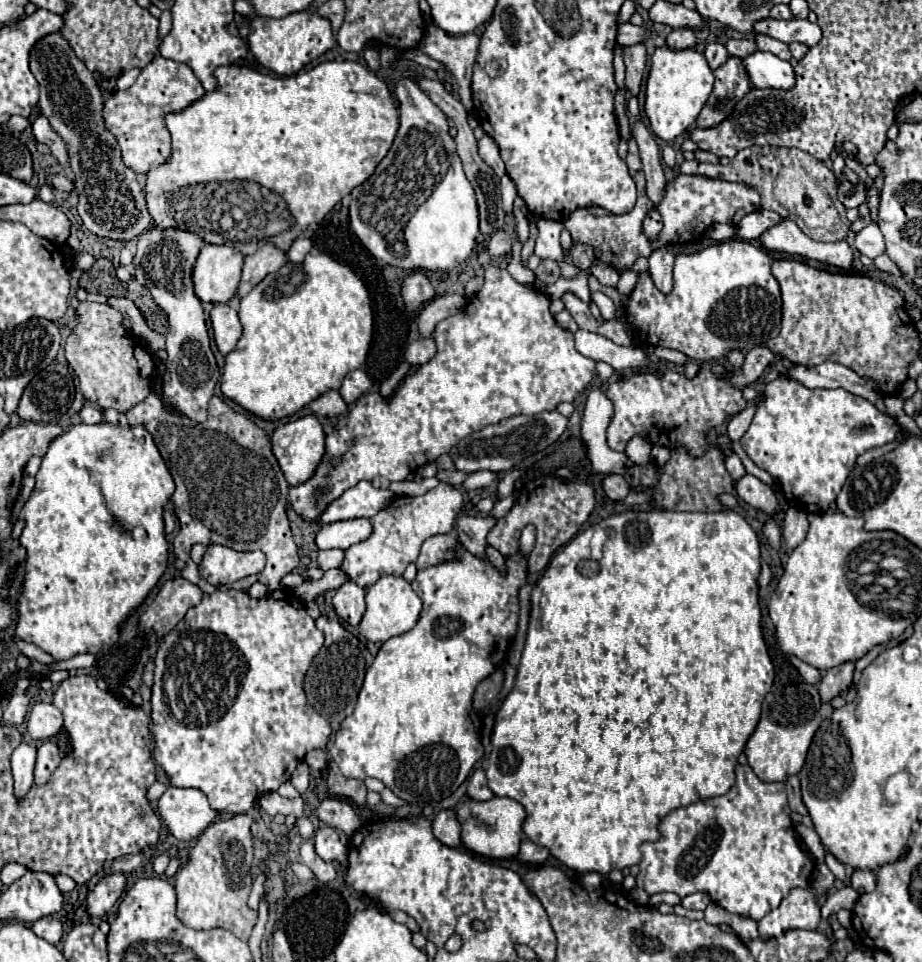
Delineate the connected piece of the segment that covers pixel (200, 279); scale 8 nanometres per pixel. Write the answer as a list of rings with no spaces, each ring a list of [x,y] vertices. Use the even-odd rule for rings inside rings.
[[[202,246],[192,268],[194,294],[200,302],[228,304],[238,288],[242,262],[244,256],[230,246]]]

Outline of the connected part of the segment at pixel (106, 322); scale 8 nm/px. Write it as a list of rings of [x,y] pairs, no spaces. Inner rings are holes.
[[[80,302],[76,310],[76,328],[66,340],[66,360],[80,380],[80,390],[86,400],[102,410],[116,408],[126,412],[130,406],[142,402],[152,392],[156,364],[152,356],[140,348],[122,326],[122,314],[108,304]]]

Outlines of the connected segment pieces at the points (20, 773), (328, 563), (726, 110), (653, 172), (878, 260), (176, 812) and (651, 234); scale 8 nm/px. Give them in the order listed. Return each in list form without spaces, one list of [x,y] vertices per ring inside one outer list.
[[[20,744],[12,752],[12,772],[14,772],[14,796],[24,798],[34,782],[34,762],[36,748],[28,744]]]
[[[340,548],[324,550],[324,552],[320,552],[320,556],[318,556],[318,562],[320,562],[320,568],[322,568],[322,570],[330,570],[330,568],[334,568],[334,566],[340,566],[342,560],[344,560],[344,550],[340,550]]]
[[[728,58],[728,62],[714,70],[714,76],[714,90],[696,120],[696,126],[702,128],[716,126],[724,118],[728,118],[738,98],[744,98],[744,94],[752,88],[740,58]]]
[[[638,122],[634,126],[632,136],[636,138],[638,148],[640,148],[642,170],[646,174],[646,194],[652,200],[652,204],[658,206],[662,202],[664,188],[666,188],[666,178],[664,178],[660,150],[658,150],[658,146],[654,142],[654,136],[650,134],[650,130],[642,122]]]
[[[886,254],[876,256],[876,258],[874,258],[874,266],[876,266],[878,270],[890,272],[890,274],[894,274],[894,276],[902,276],[902,272],[898,270],[898,266],[894,266],[894,262],[890,262],[890,258],[888,258]]]
[[[168,786],[160,796],[158,814],[178,840],[198,838],[216,818],[216,812],[210,810],[210,804],[206,802],[206,794],[194,788],[176,786]]]
[[[650,210],[642,222],[642,232],[650,242],[656,242],[660,232],[662,232],[662,218],[658,214],[658,210]]]

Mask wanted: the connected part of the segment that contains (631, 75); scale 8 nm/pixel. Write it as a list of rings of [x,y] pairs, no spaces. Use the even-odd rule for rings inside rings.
[[[642,42],[634,46],[622,46],[622,58],[626,64],[626,88],[632,94],[638,94],[646,66],[646,46]]]

